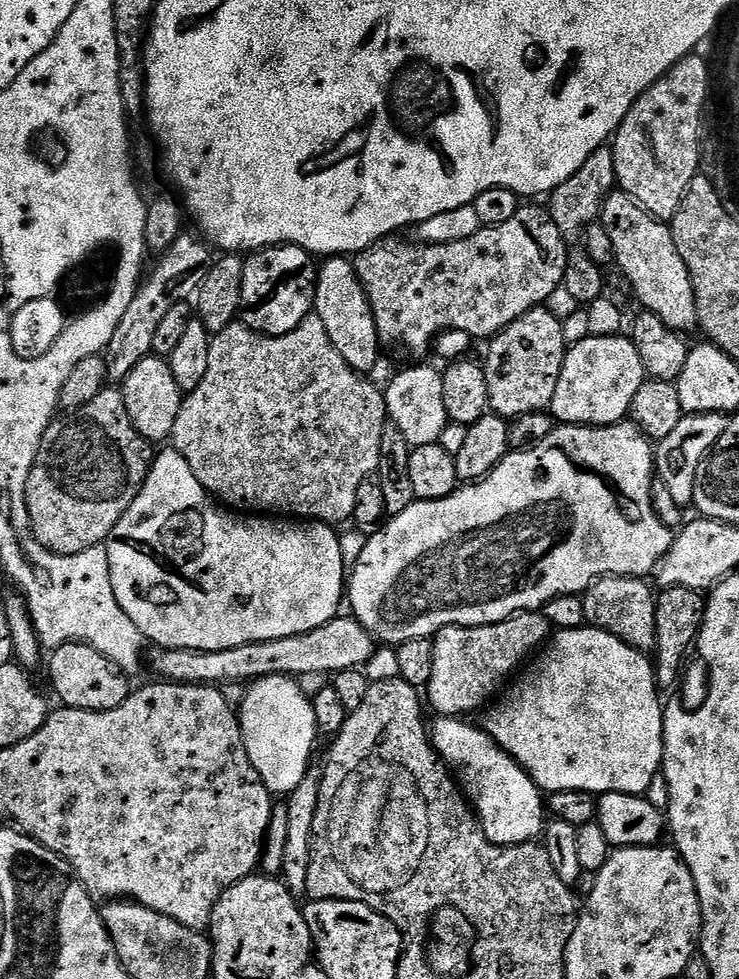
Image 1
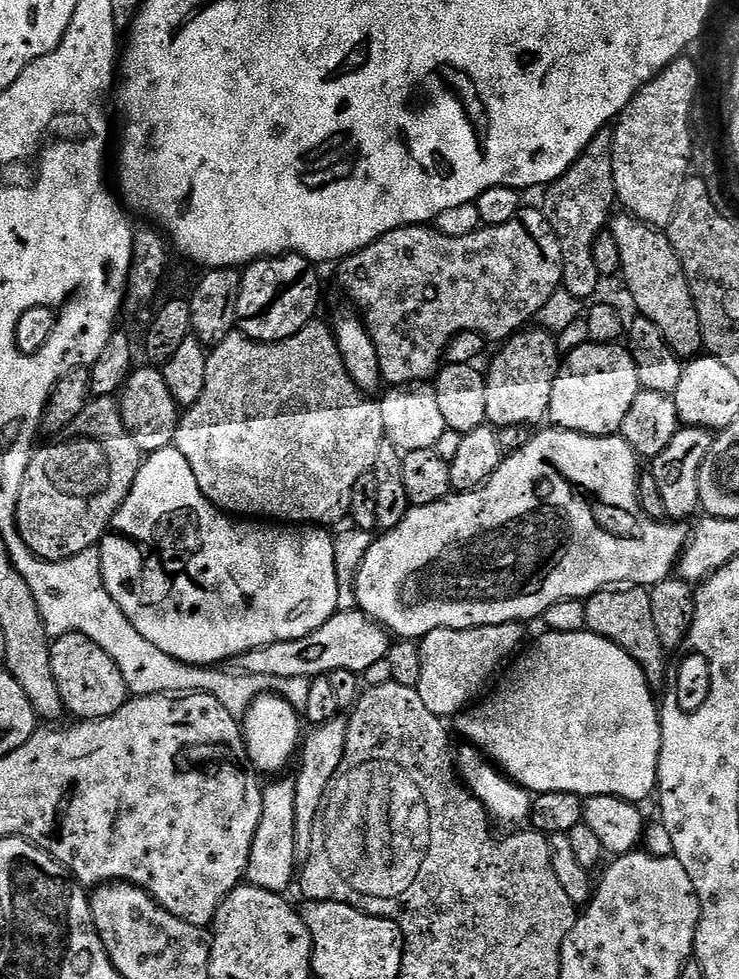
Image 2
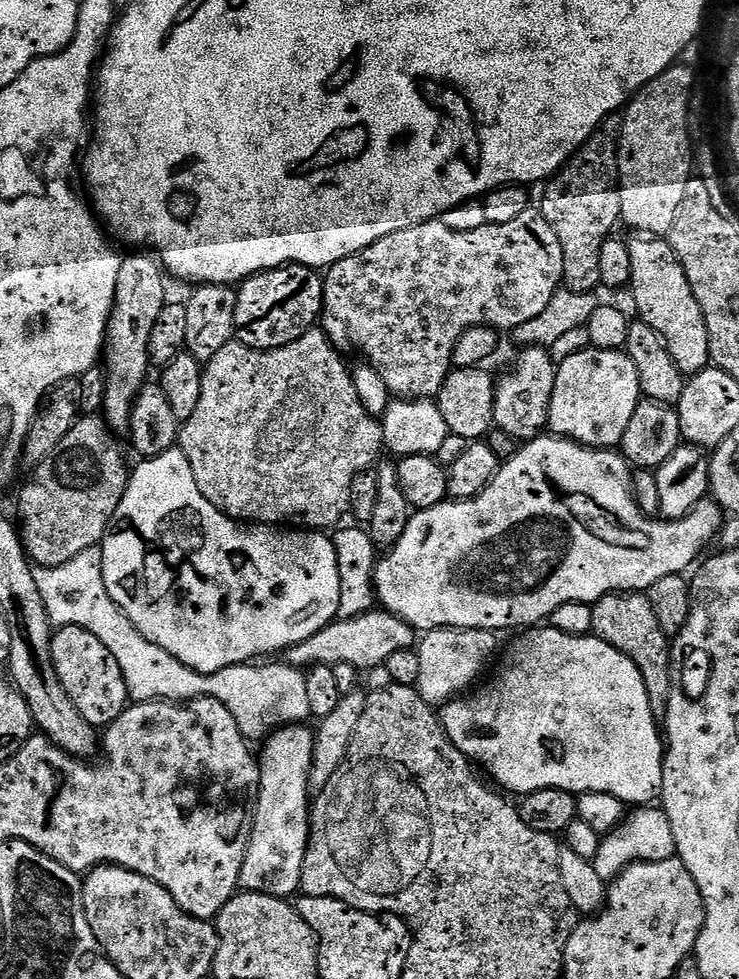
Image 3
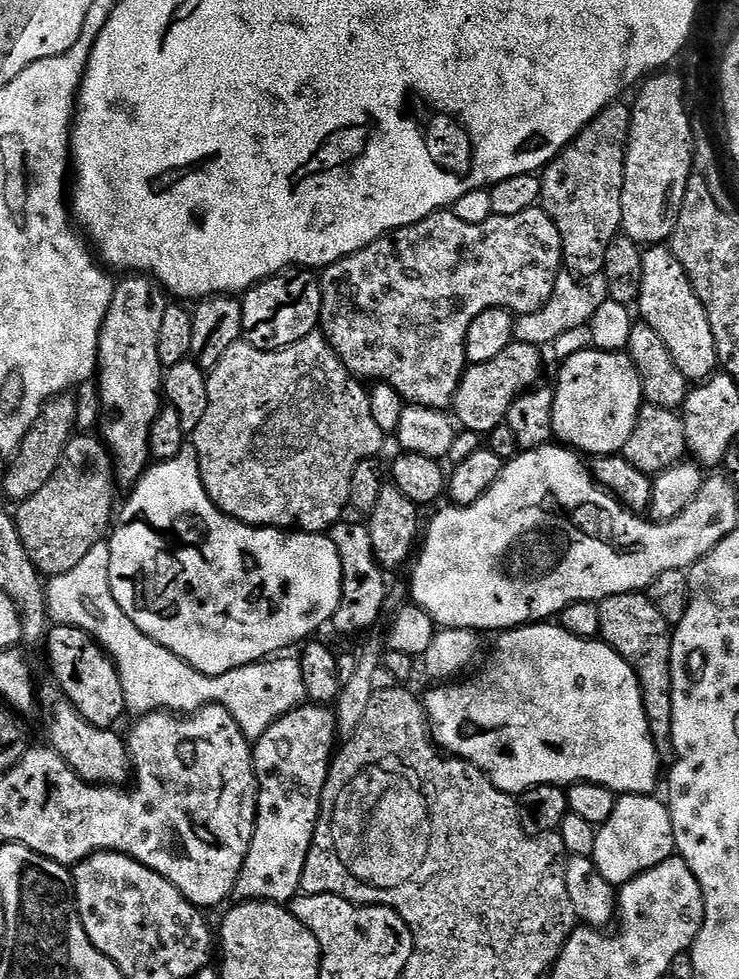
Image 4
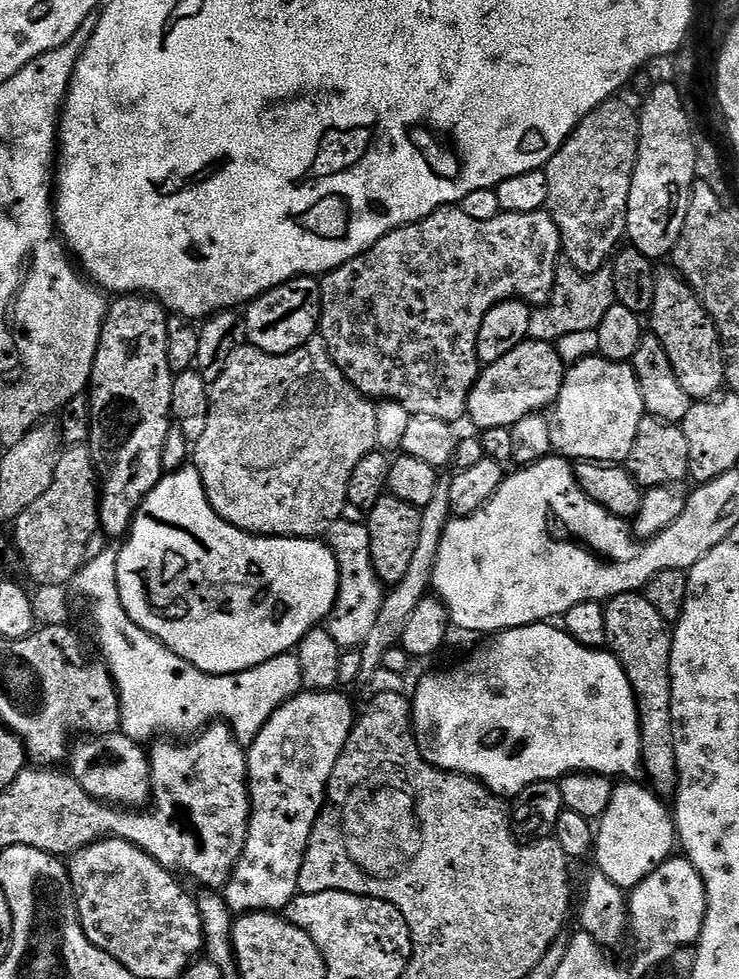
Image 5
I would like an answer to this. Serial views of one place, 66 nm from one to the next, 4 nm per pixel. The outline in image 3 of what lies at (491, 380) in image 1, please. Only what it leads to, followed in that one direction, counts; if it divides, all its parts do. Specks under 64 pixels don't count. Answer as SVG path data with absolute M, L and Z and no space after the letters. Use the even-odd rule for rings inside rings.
M525 347L521 356L512 364L512 369L504 377L495 381L495 396L493 398L493 421L495 427L506 430L517 442L527 442L537 439L548 428L550 402L556 385L557 361L553 360L547 347Z

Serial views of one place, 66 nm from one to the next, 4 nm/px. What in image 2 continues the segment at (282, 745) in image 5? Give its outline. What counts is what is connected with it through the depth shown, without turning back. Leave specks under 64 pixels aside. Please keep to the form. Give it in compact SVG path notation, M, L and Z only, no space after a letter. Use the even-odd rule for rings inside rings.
M292 778L280 780L277 784L264 788L262 822L258 822L258 834L254 834L254 846L250 850L250 862L246 873L247 883L253 888L284 894L291 884L293 887L294 877L298 872L298 849L294 830L295 793L296 782Z

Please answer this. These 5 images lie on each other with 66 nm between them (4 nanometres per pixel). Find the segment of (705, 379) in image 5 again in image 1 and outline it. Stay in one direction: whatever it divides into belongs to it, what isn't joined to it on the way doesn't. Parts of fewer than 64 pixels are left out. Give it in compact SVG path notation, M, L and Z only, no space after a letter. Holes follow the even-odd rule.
M613 190L606 198L599 214L598 224L604 228L604 232L610 238L613 247L612 258L615 267L620 267L622 275L628 279L636 300L641 309L650 311L672 331L679 334L687 334L691 328L697 327L696 299L694 298L694 286L690 282L690 274L686 270L686 262L682 262L682 254L678 254L678 246L674 246L671 227L665 221L657 220L644 208L639 208L627 194L619 190Z

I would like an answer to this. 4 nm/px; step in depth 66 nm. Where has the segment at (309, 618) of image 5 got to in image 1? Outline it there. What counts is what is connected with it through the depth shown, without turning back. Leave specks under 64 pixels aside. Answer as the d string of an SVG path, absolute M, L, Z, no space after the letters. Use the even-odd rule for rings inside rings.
M167 451L160 452L157 456L155 453L154 459L148 465L148 476L140 488L140 493L134 498L134 502L128 504L126 514L122 514L118 526L114 526L114 530L103 545L108 559L112 594L120 609L126 614L126 618L130 618L130 622L134 622L137 633L145 641L147 641L146 639L153 640L156 643L155 647L160 650L176 648L186 652L218 652L234 650L256 642L270 642L306 634L326 622L337 619L339 612L336 611L339 610L340 604L342 608L342 601L346 596L346 570L341 561L340 537L333 525L319 522L277 522L272 518L237 518L213 503L198 482L198 478L194 478L186 458L182 458L180 452Z

